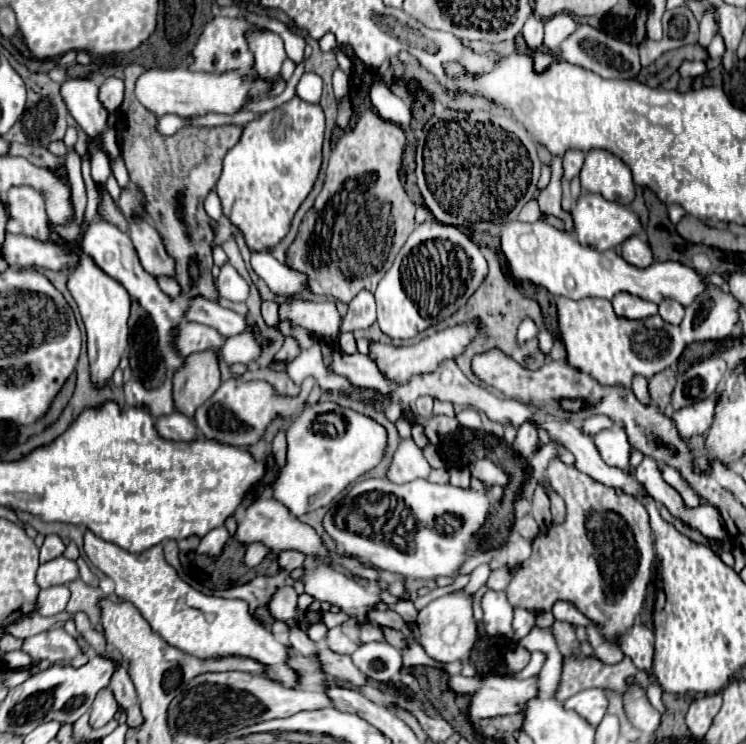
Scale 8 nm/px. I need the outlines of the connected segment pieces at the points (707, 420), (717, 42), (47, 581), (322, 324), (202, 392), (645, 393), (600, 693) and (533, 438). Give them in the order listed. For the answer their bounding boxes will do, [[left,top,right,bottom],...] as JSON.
[[669,396,715,440],[709,34,725,58],[37,556,79,588],[279,300,357,354],[173,350,219,418],[631,376,651,404],[565,688,607,726],[511,424,541,458]]

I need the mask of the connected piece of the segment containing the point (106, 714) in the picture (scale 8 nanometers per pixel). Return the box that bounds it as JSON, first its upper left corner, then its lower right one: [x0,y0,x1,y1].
[91,688,117,728]

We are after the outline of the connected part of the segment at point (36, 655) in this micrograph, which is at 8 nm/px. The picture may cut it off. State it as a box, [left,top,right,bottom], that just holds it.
[21,628,91,668]

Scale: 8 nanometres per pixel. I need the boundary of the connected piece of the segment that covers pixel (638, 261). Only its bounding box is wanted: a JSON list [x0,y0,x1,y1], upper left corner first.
[623,232,653,268]

